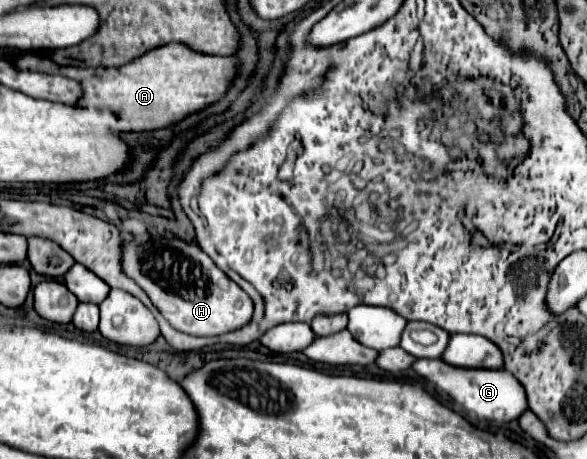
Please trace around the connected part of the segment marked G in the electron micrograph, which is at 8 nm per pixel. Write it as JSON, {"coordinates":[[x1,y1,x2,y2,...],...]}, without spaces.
{"coordinates":[[418,359,412,369,446,391,462,407,488,421,514,421,528,409,524,387,512,373,506,373,506,369,462,369,446,365,446,361,442,359]]}

